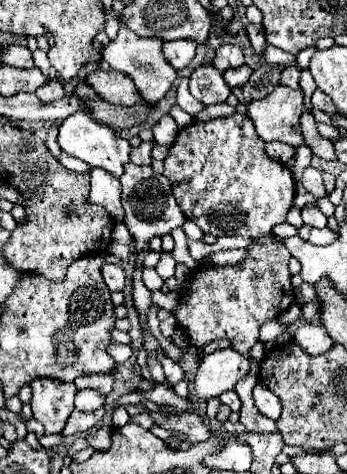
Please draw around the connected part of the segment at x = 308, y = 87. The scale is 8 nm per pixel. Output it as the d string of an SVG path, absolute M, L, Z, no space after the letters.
M305 69L301 71L301 76L299 79L300 88L304 94L304 104L308 110L311 111L312 104L311 104L311 97L314 91L317 88L317 85L309 71L309 69Z

